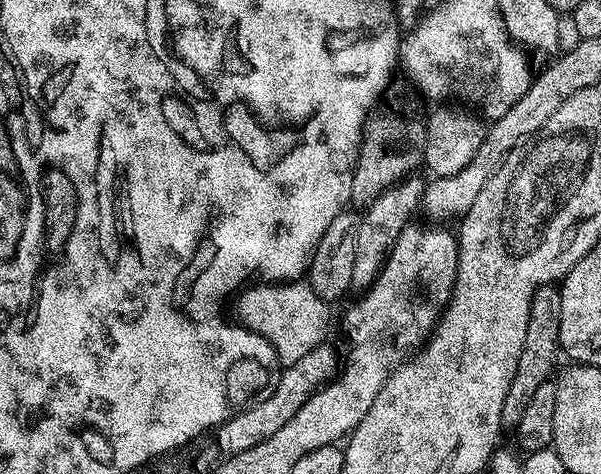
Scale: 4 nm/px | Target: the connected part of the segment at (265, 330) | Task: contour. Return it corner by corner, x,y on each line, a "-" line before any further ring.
293,281
275,285
248,285
235,296
235,302
237,315
235,318
240,327
244,329
249,327
254,334
261,335
261,337
256,337
276,351
276,356
281,364
287,365
299,361
300,358
306,357
306,353
310,353
310,349
314,349
329,338
328,322
332,319
331,313
328,312
329,304
316,296
314,289
307,281

